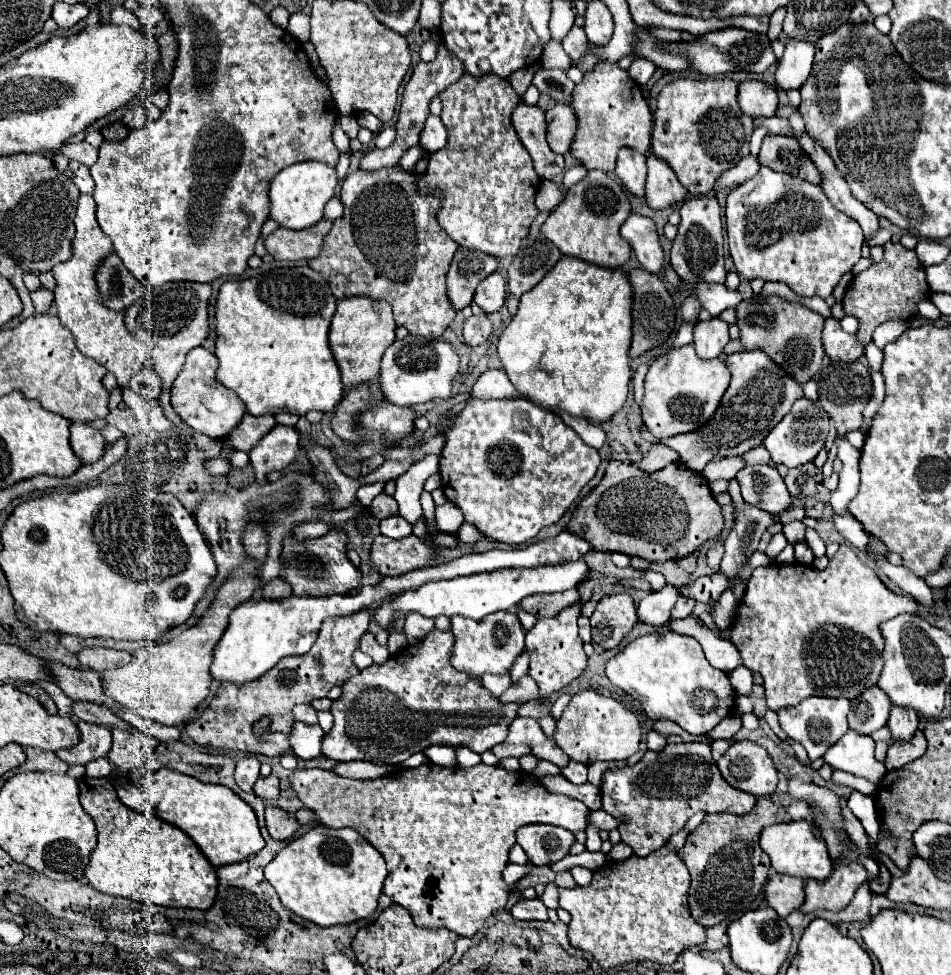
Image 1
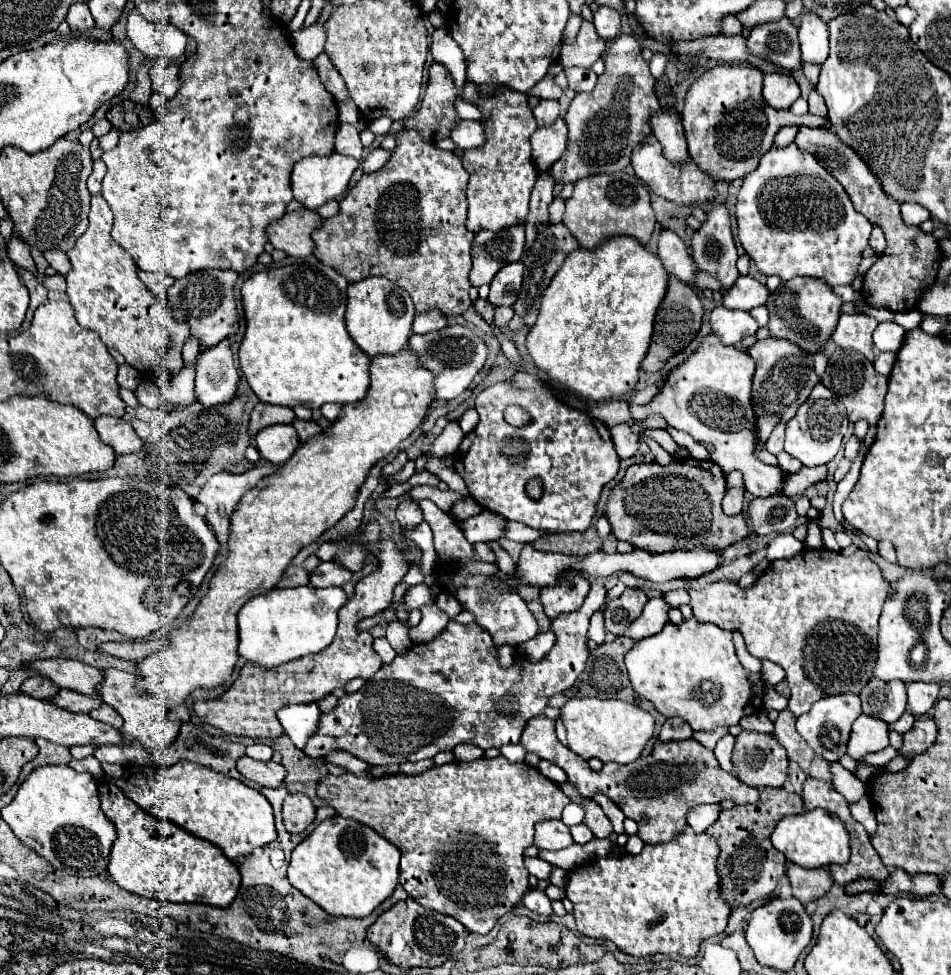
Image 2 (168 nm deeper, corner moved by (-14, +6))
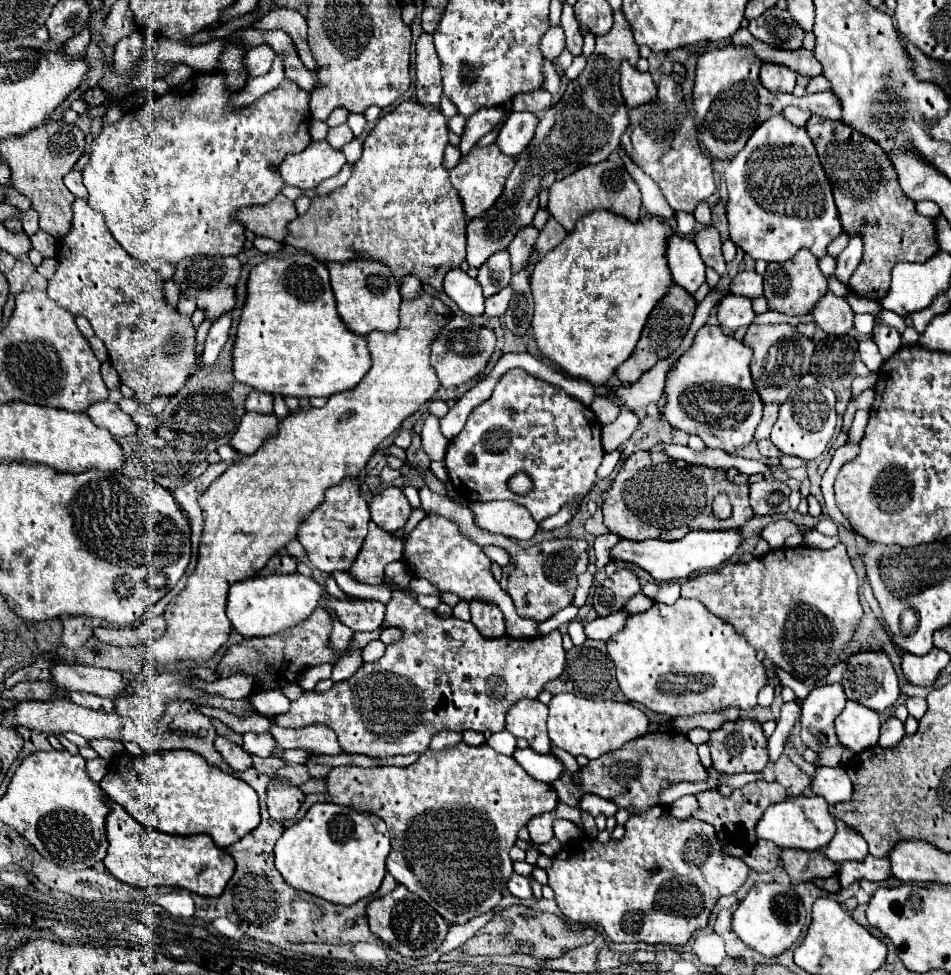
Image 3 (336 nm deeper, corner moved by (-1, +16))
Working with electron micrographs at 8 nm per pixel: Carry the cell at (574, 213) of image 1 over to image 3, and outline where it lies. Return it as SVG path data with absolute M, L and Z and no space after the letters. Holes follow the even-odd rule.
M608 158L600 164L582 166L574 174L570 174L564 180L550 186L548 194L550 194L550 200L548 200L550 216L554 220L558 220L558 224L562 224L564 230L568 230L568 232L574 228L578 218L582 218L594 210L610 210L618 216L624 216L630 222L640 220L640 206L642 206L640 190L638 190L638 184L634 182L634 178L626 172L620 158Z

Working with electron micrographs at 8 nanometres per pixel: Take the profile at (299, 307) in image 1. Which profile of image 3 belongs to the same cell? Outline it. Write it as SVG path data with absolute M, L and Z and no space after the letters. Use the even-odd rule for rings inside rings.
M294 254L288 258L268 258L252 268L248 278L248 298L238 324L234 342L234 376L260 392L312 398L332 396L354 388L372 366L368 340L346 328L336 310L336 300L328 280L326 266L310 254Z

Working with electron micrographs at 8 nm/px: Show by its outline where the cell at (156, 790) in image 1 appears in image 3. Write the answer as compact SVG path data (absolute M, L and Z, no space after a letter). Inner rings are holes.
M168 750L142 756L122 754L112 758L100 788L142 826L182 836L208 834L220 848L232 846L260 824L254 788L218 766L208 764L190 750Z

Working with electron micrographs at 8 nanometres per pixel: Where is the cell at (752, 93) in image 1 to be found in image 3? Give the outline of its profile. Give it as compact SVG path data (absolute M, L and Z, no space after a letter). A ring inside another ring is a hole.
M766 62L760 70L760 80L770 92L792 92L796 86L796 72L790 72L790 68L784 68L780 64Z

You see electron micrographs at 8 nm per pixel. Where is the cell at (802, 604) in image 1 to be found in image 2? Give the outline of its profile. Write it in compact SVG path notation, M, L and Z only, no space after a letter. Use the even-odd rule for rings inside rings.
M803 550L789 560L775 560L765 574L749 590L741 590L735 582L717 582L709 590L691 592L691 608L699 622L711 622L725 630L739 630L745 638L747 652L755 658L767 658L785 670L791 688L787 708L801 716L809 712L813 702L831 694L859 694L873 678L877 654L877 622L885 600L891 594L891 584L871 562L867 550L857 550L851 556L841 556L831 550Z

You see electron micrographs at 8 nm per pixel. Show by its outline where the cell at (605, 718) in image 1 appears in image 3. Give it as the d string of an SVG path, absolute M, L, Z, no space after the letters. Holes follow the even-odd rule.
M556 694L548 704L548 736L554 748L562 748L572 756L584 754L598 758L606 752L618 750L626 742L648 732L648 716L632 704L614 700L590 700L576 694Z

